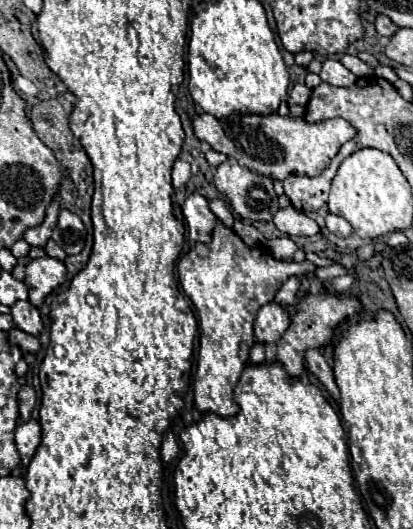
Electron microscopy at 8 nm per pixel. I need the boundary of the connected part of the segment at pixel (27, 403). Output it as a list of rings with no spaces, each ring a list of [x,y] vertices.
[[[24,385],[20,394],[18,394],[18,406],[20,406],[20,418],[26,422],[30,420],[30,414],[32,414],[32,408],[36,404],[36,392],[32,386]]]

